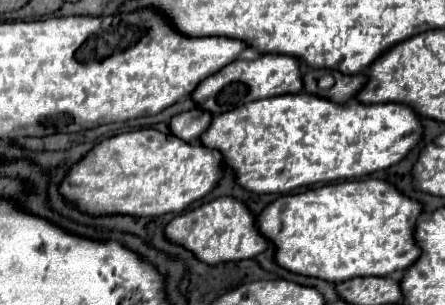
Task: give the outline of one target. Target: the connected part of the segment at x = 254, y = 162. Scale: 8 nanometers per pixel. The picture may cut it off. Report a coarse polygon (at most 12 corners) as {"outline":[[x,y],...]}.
{"outline":[[300,92],[214,116],[240,188],[288,194],[400,162],[404,104]]}

